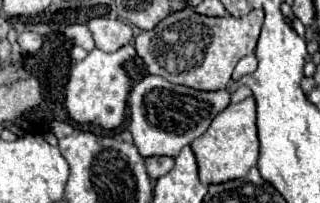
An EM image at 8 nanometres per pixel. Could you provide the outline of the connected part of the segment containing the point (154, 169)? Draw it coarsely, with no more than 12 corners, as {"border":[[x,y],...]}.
{"border":[[169,156],[145,158],[151,180],[169,174],[175,160]]}

